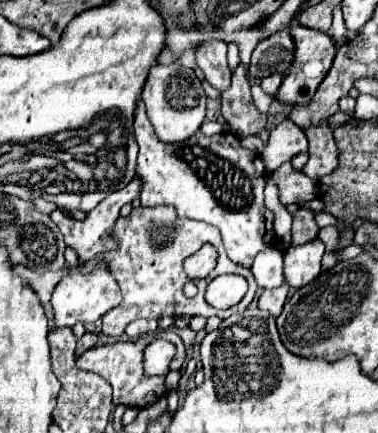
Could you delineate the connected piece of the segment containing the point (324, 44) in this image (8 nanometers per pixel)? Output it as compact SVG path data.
M293 21L289 33L293 35L293 39L295 39L297 47L301 49L301 53L295 55L295 61L293 61L293 65L289 69L289 75L283 79L281 89L277 91L277 99L285 101L285 103L291 103L291 105L299 105L299 103L307 103L315 95L319 83L327 75L327 71L329 71L329 67L333 63L333 57L335 57L335 45L333 45L333 37L329 37L327 33L305 27L305 25L297 23L297 21Z

